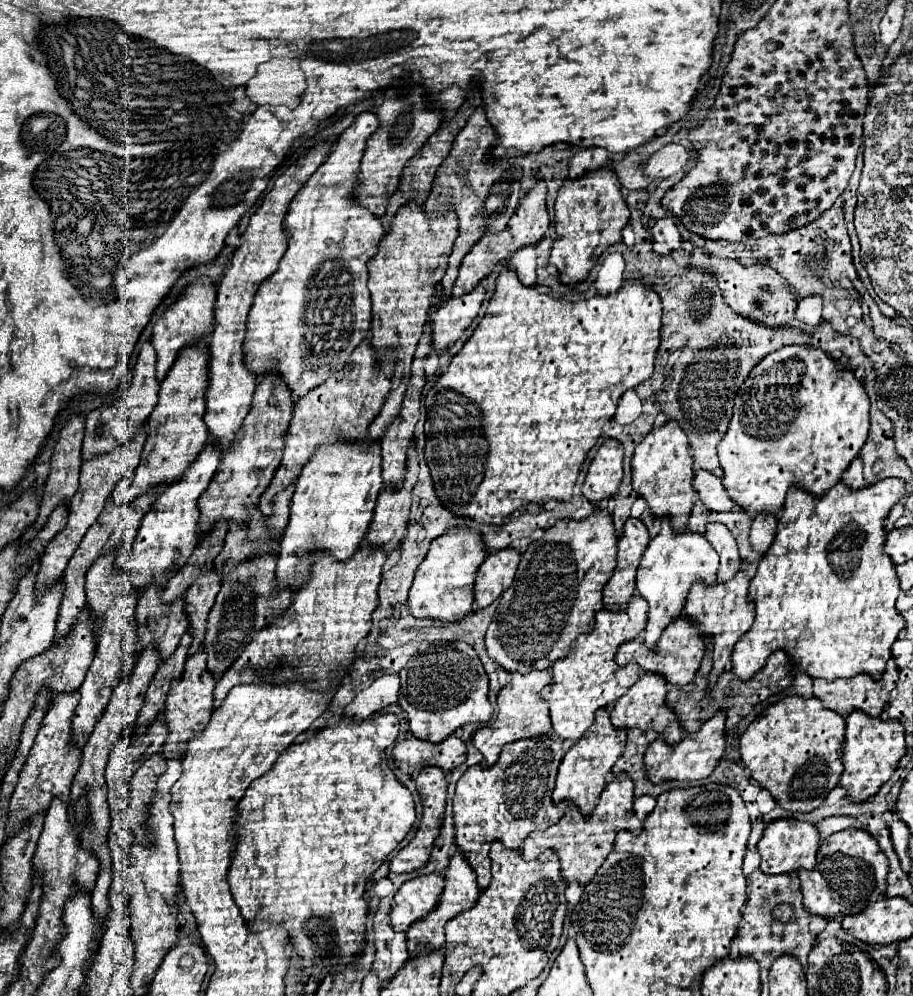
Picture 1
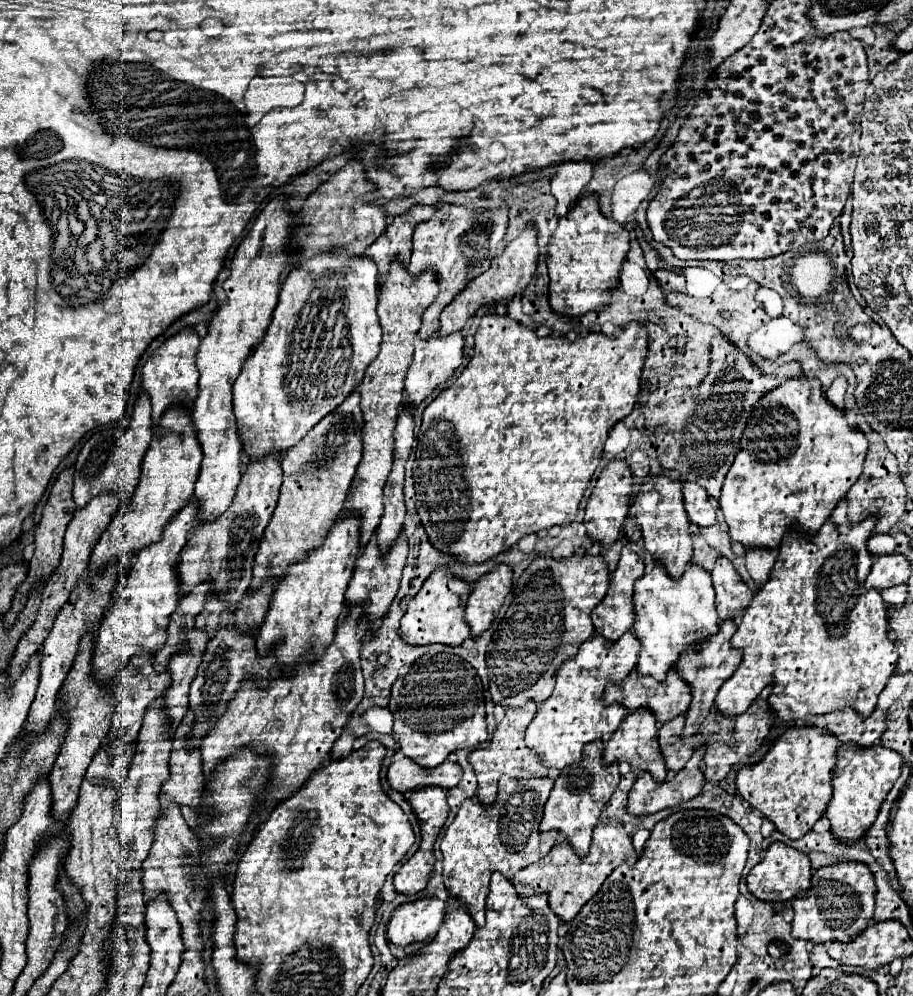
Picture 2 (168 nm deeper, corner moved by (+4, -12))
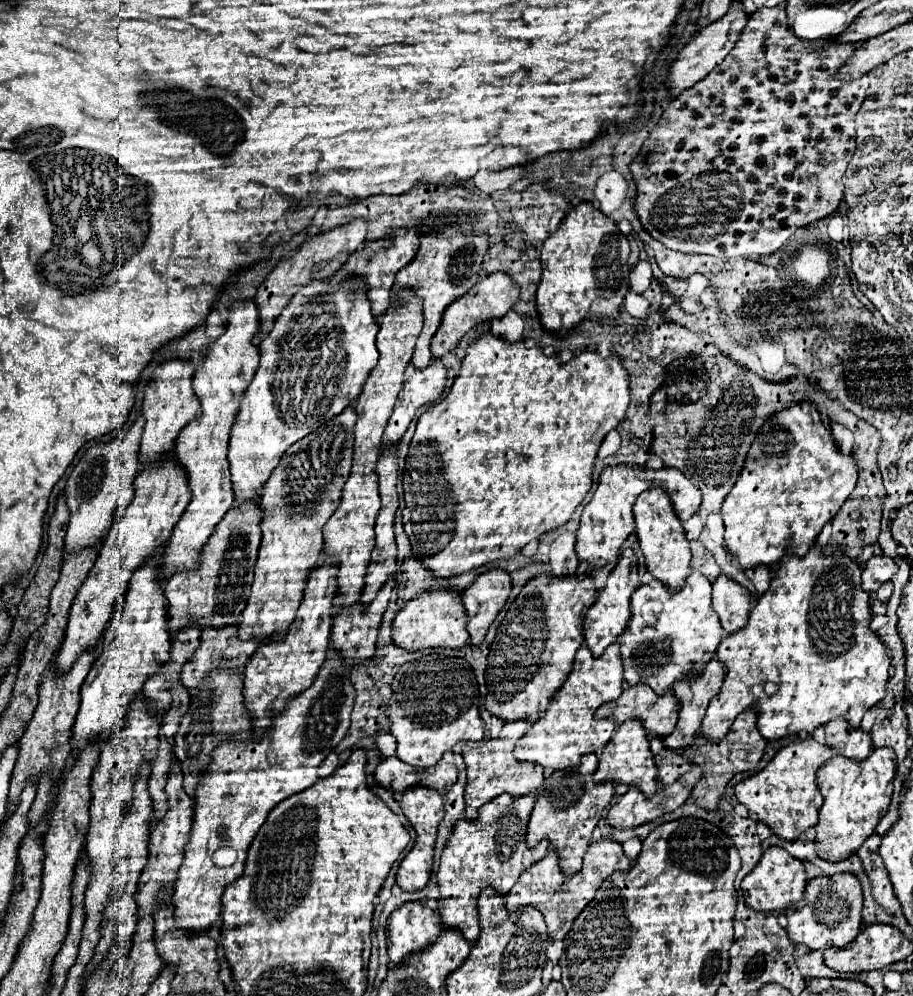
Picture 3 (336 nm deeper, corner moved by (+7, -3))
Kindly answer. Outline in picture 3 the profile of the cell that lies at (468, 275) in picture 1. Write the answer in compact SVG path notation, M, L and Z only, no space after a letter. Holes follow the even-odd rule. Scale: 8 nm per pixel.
M493 272L489 276L479 278L479 282L467 294L463 294L463 298L457 298L445 310L443 322L439 324L439 330L435 332L435 336L431 340L431 354L433 354L433 358L441 358L445 352L453 350L457 346L457 342L461 340L461 336L465 332L469 332L475 324L489 322L491 318L505 316L513 308L517 298L519 298L519 284L515 284L507 272Z

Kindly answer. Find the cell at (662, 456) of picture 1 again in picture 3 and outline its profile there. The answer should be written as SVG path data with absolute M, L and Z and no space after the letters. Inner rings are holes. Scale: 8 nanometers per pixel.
M651 488L639 494L633 506L633 514L635 514L635 524L637 524L637 538L639 538L641 552L645 556L645 564L649 572L653 574L653 578L661 580L667 588L681 590L685 586L687 574L691 574L691 566L689 566L691 548L689 548L689 540L685 536L683 524L679 516L675 514L673 502L669 494L665 492L665 488Z

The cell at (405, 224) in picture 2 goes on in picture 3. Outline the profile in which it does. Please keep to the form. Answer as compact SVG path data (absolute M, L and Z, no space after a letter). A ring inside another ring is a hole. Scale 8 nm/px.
M399 230L399 234L391 234L391 238L377 238L377 242L367 242L361 250L355 250L347 262L343 264L343 268L339 272L333 274L333 284L335 282L341 282L347 274L361 274L365 280L367 280L367 286L369 286L369 300L371 300L371 310L375 314L375 318L379 318L387 308L389 308L389 294L391 294L391 288L395 284L395 274L407 266L407 262L413 260L413 256L417 254L419 250L419 234L417 230Z

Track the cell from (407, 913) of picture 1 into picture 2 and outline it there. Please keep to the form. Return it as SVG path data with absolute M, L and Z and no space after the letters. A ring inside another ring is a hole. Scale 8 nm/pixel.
M424 897L414 903L400 905L388 923L388 943L398 949L392 951L396 959L416 953L422 943L430 943L444 923L446 903L436 897Z

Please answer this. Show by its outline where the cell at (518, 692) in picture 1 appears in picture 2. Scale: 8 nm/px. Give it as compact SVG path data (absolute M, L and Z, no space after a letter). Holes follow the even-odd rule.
M526 703L524 707L508 707L506 709L506 717L504 721L498 725L492 743L488 745L488 749L480 749L472 753L472 759L468 755L470 765L476 771L478 777L478 801L482 805L490 805L496 799L496 785L498 779L502 775L512 777L512 779L534 779L534 777L548 777L548 769L542 767L542 763L538 763L538 757L534 755L534 751L528 751L528 747L524 745L524 731L530 725L530 721L536 715L536 703Z

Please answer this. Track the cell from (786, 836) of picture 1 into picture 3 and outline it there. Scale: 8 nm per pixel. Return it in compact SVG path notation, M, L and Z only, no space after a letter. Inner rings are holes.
M773 846L763 852L759 866L755 866L755 870L751 870L743 878L741 890L743 890L745 902L749 908L759 910L759 912L775 912L775 910L779 912L779 910L787 910L791 906L795 906L795 908L803 906L805 884L807 884L807 876L805 876L803 862L799 862L799 858L793 858L791 854L787 854L787 850Z

